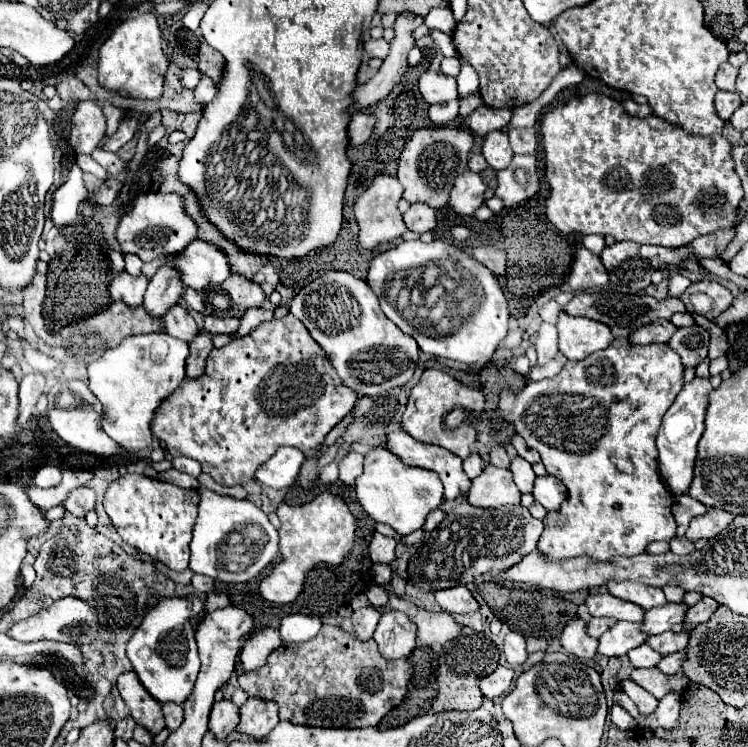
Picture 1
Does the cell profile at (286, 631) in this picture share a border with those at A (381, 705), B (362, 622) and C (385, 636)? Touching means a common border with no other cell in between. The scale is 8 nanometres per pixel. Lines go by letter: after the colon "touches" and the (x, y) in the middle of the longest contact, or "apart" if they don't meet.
A: touches (307, 640)
B: apart
C: apart

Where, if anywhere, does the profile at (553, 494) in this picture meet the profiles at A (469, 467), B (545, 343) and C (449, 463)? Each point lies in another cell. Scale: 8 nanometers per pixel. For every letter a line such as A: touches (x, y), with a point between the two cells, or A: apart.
A: apart
B: apart
C: apart

